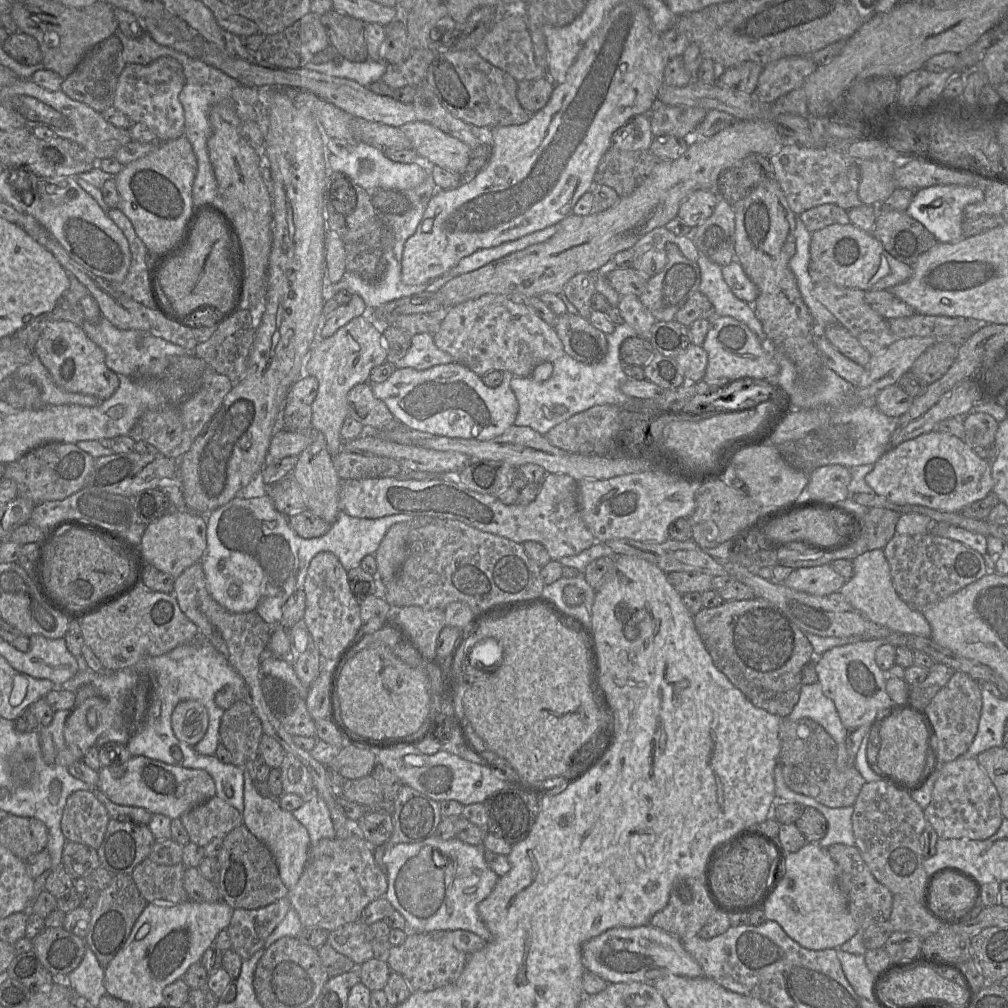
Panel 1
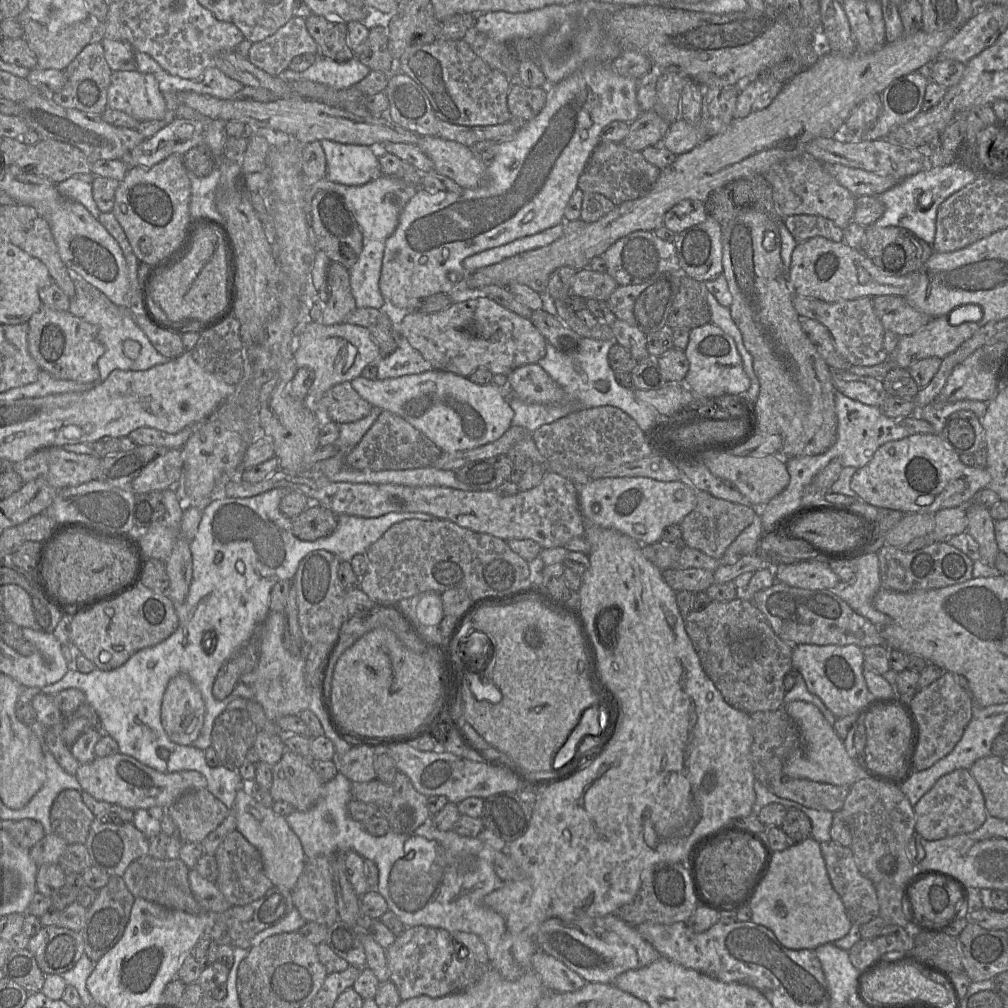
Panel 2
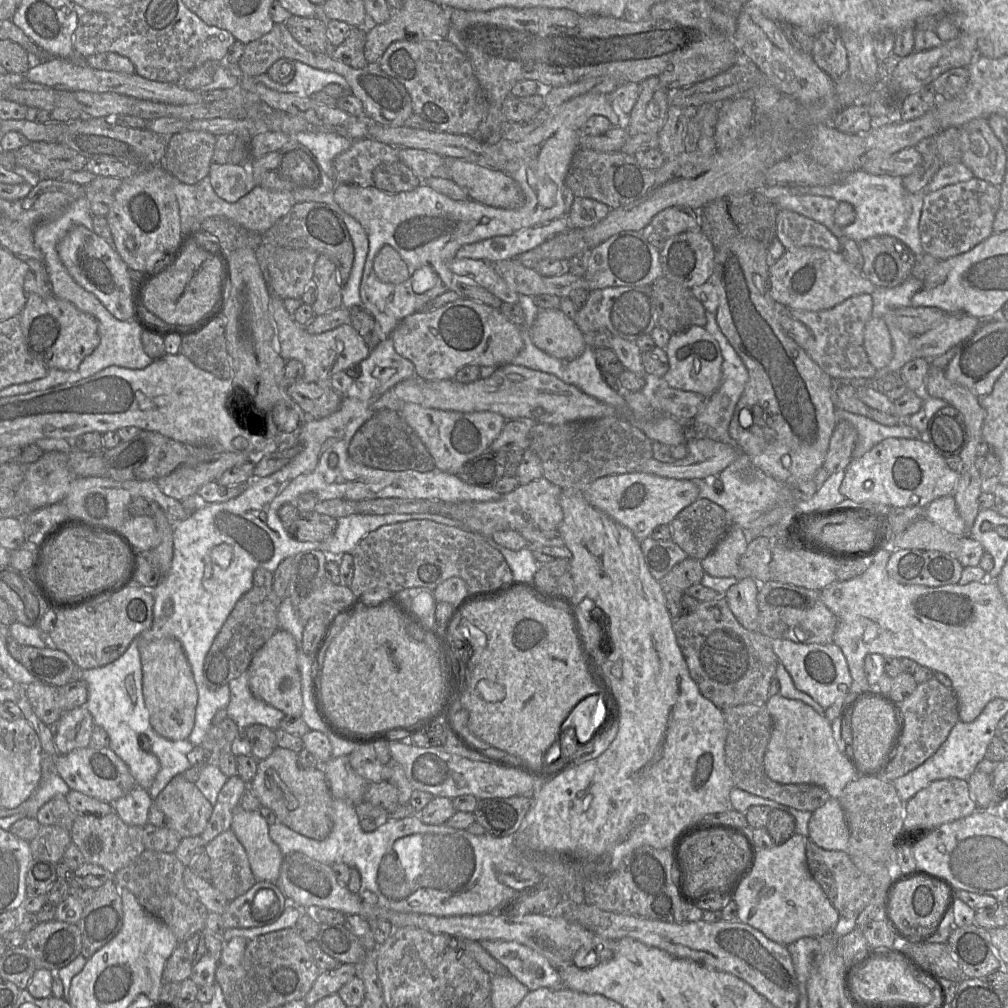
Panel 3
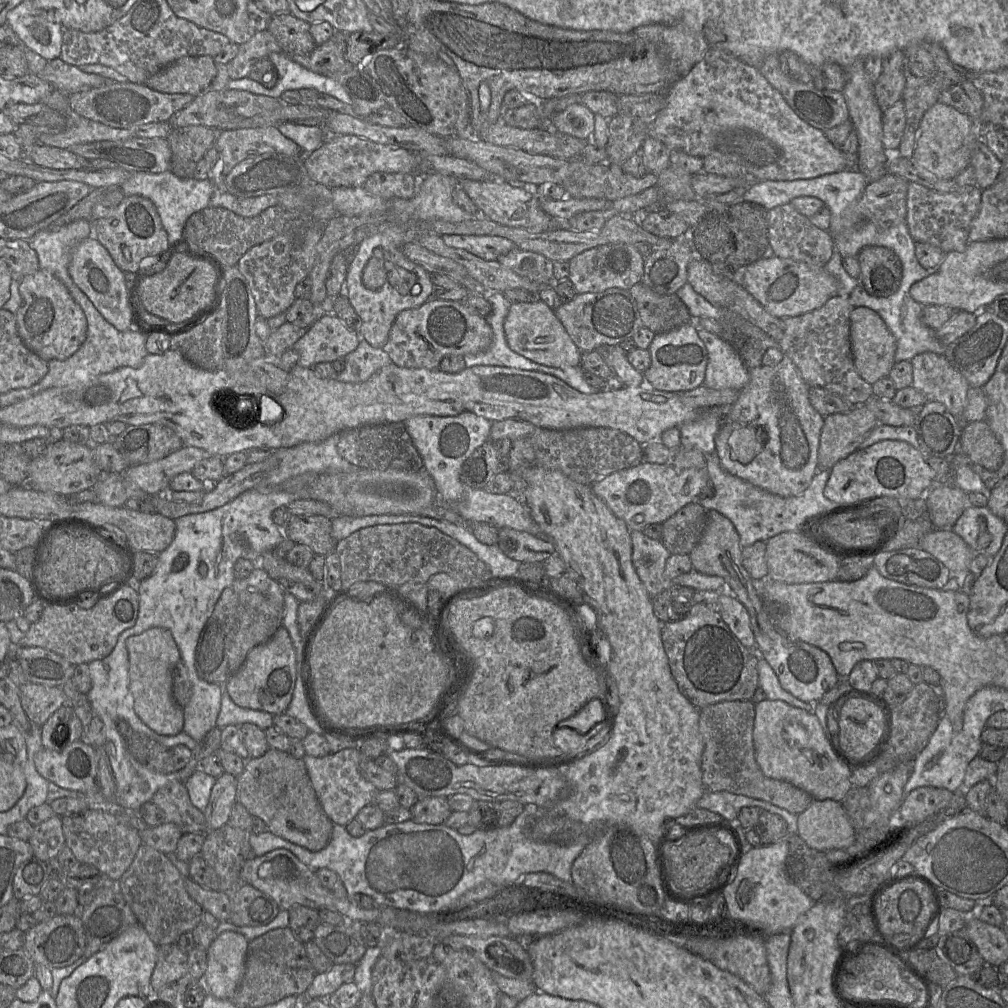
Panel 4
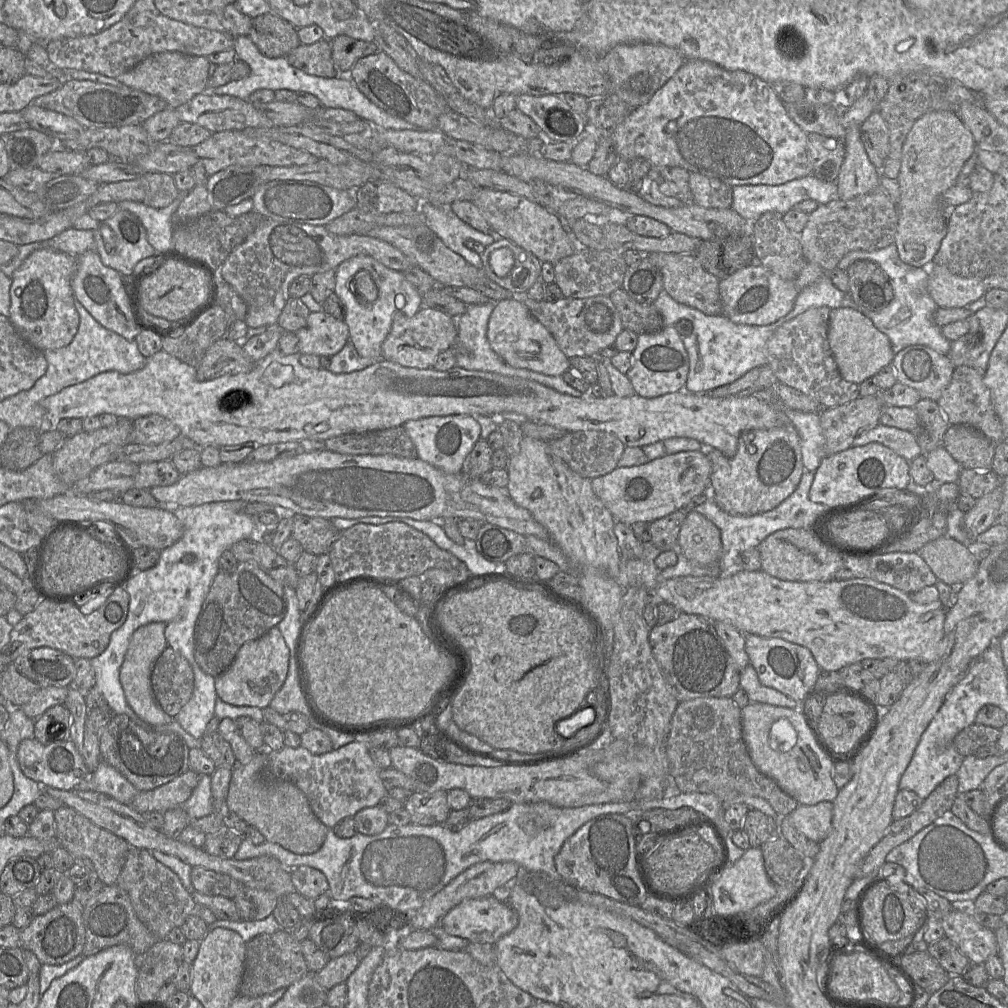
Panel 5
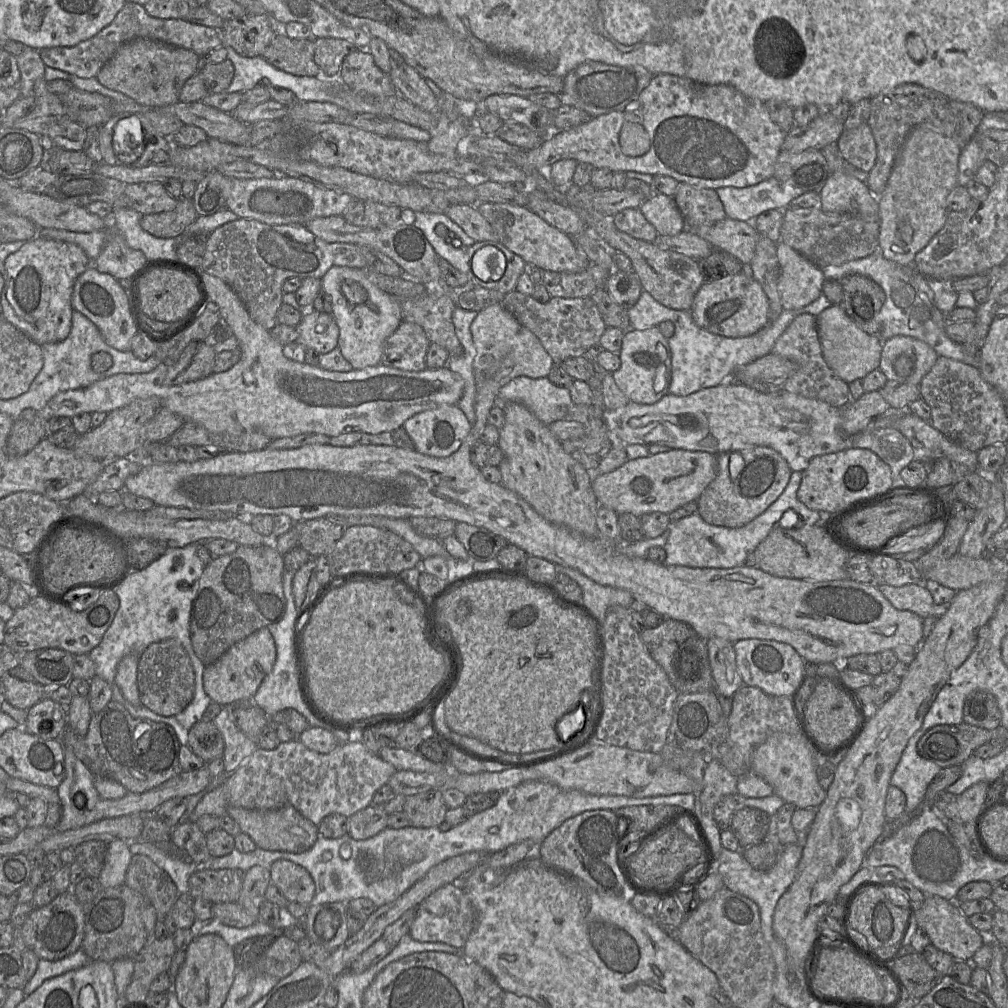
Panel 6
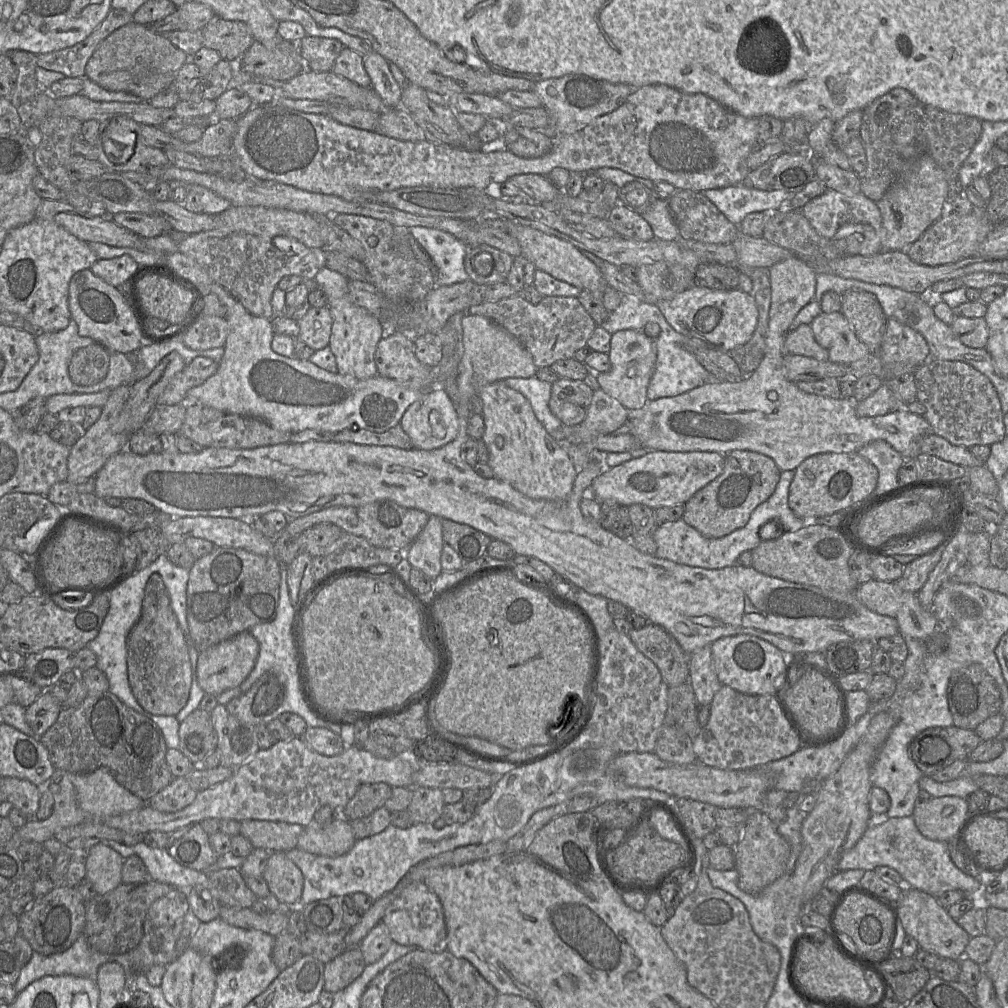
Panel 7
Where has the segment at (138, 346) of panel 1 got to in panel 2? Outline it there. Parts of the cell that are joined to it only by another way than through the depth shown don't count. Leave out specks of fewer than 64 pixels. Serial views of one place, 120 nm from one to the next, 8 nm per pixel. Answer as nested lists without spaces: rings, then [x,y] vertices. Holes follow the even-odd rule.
[[[68,269],[68,274],[73,280],[76,289],[75,296],[70,298],[70,313],[96,326],[97,339],[105,346],[105,353],[99,358],[97,363],[101,380],[106,379],[115,369],[144,371],[171,360],[155,349],[144,331],[137,325],[129,313],[113,313],[109,311],[88,294],[88,283],[79,274],[72,269]],[[129,339],[135,340],[141,345],[140,355],[135,360],[126,356],[123,350],[124,342]]]

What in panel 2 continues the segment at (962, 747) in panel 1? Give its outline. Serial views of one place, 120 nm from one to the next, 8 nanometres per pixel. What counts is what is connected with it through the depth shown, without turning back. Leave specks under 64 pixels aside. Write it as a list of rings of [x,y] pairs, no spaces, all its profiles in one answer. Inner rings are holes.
[[[944,672],[909,702],[919,726],[919,739],[913,755],[914,769],[918,772],[930,768],[954,749],[972,718],[973,699],[969,690],[955,680],[953,673]]]

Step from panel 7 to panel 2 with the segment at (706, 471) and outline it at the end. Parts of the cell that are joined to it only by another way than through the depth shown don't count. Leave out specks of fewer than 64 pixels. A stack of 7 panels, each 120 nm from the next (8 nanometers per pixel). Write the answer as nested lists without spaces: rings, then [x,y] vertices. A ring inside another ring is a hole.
[[[606,477],[578,486],[581,513],[587,524],[611,528],[636,540],[640,545],[660,541],[663,530],[681,521],[696,506],[695,489],[681,481],[662,482],[646,477]]]

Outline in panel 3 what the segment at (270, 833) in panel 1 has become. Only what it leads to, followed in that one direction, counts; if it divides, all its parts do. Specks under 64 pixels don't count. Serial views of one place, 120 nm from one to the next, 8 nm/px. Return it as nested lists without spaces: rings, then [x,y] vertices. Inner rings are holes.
[[[236,808],[231,830],[243,845],[256,881],[275,883],[284,854],[270,838],[269,824],[259,812]]]

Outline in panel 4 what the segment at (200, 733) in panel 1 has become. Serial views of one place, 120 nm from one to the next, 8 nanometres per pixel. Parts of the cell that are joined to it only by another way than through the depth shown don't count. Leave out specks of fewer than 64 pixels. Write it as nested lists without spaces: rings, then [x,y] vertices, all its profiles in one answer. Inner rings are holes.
[[[153,627],[126,641],[129,660],[129,690],[134,711],[141,721],[160,735],[174,736],[183,731],[184,710],[173,699],[173,672],[181,661],[180,651],[170,630]]]

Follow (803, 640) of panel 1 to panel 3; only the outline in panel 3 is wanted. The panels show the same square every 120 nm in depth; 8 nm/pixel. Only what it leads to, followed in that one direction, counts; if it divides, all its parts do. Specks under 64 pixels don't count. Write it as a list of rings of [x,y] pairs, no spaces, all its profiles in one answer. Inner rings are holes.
[[[724,596],[718,599],[700,602],[690,614],[682,615],[672,621],[676,641],[687,664],[689,674],[703,697],[717,708],[724,710],[744,704],[765,704],[769,696],[769,687],[775,678],[779,660],[773,652],[771,640],[759,631],[745,629],[731,612]]]

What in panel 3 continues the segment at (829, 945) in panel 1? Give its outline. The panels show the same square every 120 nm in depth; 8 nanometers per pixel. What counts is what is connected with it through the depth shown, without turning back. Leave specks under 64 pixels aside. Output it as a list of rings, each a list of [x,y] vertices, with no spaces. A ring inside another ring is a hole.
[[[794,833],[783,844],[759,849],[751,874],[741,883],[734,898],[738,908],[739,922],[752,926],[761,931],[768,939],[784,946],[803,937],[820,937],[833,933],[841,917],[808,870],[807,840],[807,837]]]

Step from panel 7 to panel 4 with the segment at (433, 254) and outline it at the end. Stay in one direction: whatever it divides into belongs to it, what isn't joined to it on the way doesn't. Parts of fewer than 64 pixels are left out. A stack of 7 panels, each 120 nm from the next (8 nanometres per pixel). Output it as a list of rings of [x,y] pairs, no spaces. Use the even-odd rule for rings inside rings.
[[[444,234],[441,238],[447,246],[466,250],[484,260],[496,260],[516,248],[511,240],[500,236]]]

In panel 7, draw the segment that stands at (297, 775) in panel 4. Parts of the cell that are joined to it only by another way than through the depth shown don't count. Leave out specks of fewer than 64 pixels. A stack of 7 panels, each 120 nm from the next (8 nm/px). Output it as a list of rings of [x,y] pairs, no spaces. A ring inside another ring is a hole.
[[[245,820],[240,823],[240,834],[248,839],[254,848],[270,851],[289,851],[297,847],[298,839],[304,827],[299,824],[266,820]]]

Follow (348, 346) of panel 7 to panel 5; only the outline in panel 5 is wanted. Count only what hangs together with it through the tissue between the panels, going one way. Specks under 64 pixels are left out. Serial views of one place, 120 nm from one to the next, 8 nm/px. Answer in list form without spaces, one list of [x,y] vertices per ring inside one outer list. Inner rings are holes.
[[[356,255],[341,263],[335,271],[334,294],[345,306],[344,322],[349,328],[349,342],[361,357],[379,358],[382,356],[382,343],[391,330],[394,314],[399,310],[406,317],[414,316],[422,308],[422,291],[404,278],[403,271],[388,268],[367,255]],[[360,271],[367,271],[378,288],[377,298],[373,302],[360,301],[350,289],[350,282]]]

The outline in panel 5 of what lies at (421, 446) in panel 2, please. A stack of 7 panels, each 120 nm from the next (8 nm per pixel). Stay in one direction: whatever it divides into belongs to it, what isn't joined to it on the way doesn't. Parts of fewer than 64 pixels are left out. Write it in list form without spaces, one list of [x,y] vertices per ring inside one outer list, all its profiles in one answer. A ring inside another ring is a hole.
[[[403,425],[365,433],[349,433],[327,439],[324,447],[347,455],[394,455],[418,458],[417,450]]]

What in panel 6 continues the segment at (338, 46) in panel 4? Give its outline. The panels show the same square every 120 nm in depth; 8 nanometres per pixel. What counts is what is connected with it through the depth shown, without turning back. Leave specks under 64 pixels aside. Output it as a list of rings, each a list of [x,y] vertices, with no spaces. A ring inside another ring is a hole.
[[[279,32],[261,57],[275,68],[294,76],[321,76],[314,61],[314,40],[293,39]]]

